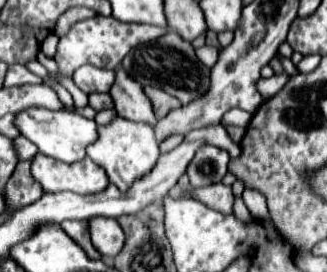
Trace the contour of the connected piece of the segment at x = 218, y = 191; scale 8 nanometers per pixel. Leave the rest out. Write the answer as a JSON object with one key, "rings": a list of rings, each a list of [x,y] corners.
{"rings":[[[183,176],[177,184],[175,190],[187,190],[195,200],[203,202],[207,208],[211,210],[217,210],[221,214],[231,214],[233,212],[233,192],[229,186],[225,184],[215,184],[215,186],[205,186],[205,188],[193,188],[187,180],[187,176]]]}

